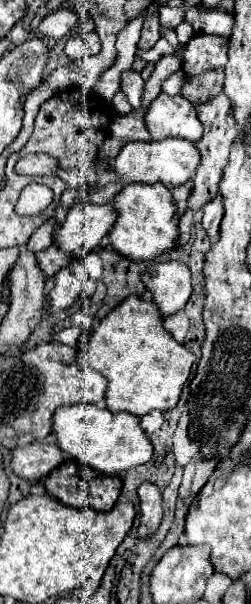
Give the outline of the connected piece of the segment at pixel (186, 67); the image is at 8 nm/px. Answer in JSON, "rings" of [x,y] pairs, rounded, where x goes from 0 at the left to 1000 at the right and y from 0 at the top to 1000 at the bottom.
{"rings":[[[789,55],[741,71],[725,84],[725,118],[749,127],[781,127],[821,118],[892,111],[892,104],[908,101],[900,84],[908,61]]]}

